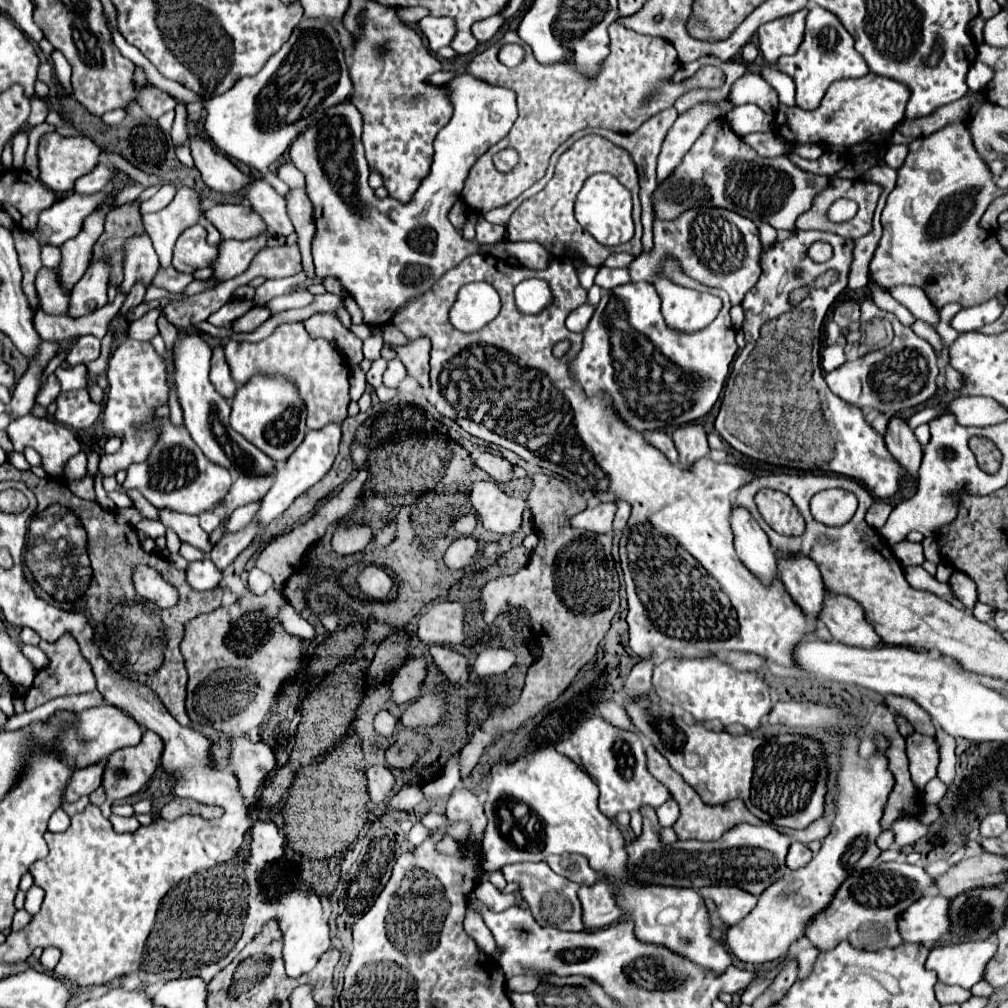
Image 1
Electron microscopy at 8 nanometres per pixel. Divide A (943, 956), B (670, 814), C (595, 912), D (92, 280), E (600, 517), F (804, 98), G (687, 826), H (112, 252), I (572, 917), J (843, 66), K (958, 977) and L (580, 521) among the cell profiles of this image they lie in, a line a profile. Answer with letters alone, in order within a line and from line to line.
A K
B
C
D
E L
F J
G
H
I

